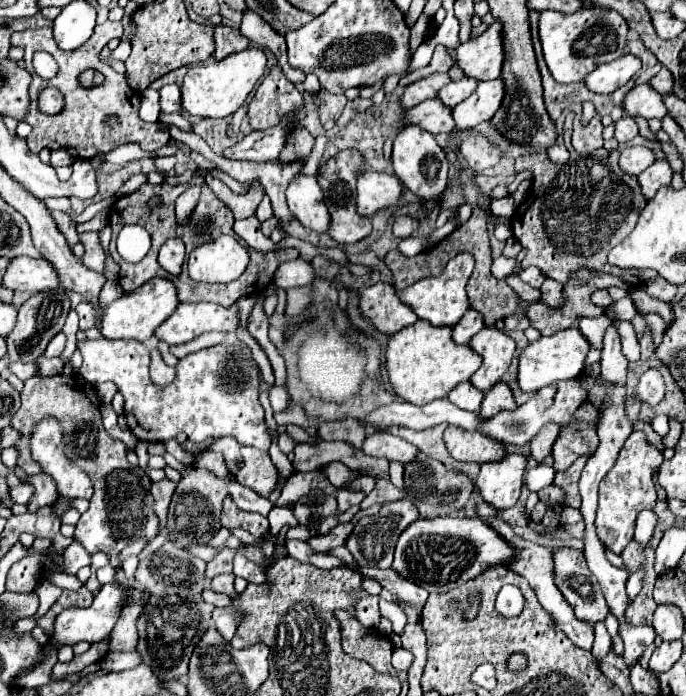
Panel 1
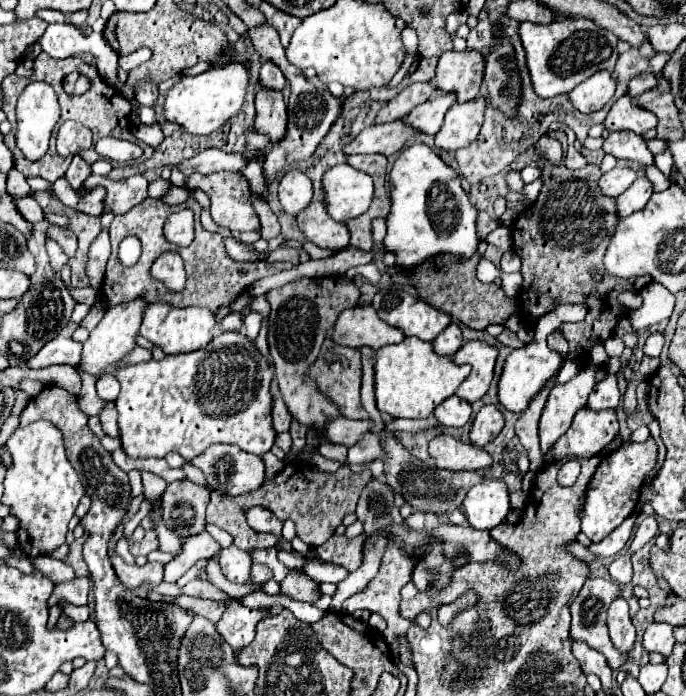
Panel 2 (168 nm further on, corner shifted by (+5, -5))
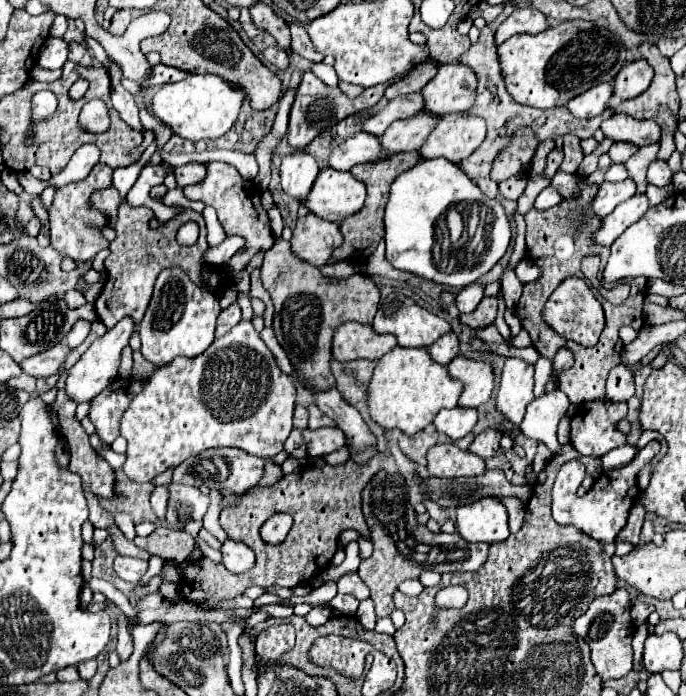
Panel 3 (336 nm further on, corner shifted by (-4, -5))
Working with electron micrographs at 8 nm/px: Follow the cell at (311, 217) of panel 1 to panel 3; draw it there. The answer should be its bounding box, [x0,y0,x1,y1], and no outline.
[279,150,319,200]

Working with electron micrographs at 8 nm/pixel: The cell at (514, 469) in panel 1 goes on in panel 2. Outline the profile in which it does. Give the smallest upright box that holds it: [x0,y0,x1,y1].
[462,478,510,530]

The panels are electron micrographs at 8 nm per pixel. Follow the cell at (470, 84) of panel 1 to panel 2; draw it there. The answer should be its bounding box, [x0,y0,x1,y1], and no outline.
[404,94,456,134]

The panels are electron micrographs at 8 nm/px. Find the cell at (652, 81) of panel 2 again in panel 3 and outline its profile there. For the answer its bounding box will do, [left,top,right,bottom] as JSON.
[613,58,653,100]

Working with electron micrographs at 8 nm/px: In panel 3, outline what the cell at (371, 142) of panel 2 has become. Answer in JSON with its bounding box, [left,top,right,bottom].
[329,132,381,172]

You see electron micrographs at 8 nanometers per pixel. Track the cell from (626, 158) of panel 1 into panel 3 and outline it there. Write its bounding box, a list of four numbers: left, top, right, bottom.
[593,180,635,218]

